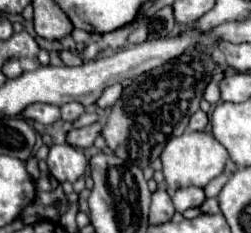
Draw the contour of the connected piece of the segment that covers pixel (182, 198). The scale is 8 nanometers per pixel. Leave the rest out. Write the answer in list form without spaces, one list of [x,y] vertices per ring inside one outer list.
[[[184,187],[184,189],[178,189],[174,193],[174,197],[172,197],[174,207],[180,213],[186,211],[188,207],[200,207],[204,199],[206,199],[206,195],[204,195],[202,187]]]

